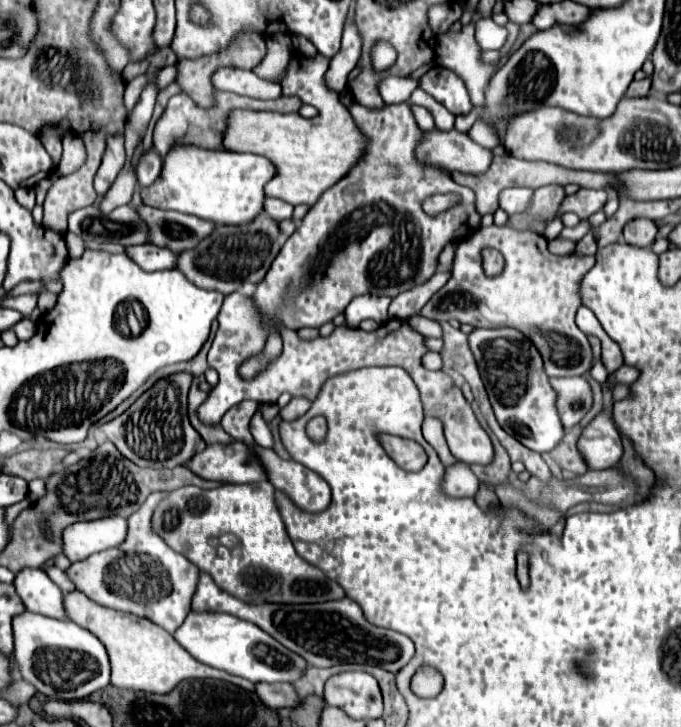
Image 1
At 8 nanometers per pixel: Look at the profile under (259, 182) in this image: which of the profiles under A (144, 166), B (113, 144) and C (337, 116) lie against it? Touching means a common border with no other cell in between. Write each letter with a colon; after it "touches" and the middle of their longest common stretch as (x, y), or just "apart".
A: touches (158, 176)
B: apart
C: touches (260, 155)

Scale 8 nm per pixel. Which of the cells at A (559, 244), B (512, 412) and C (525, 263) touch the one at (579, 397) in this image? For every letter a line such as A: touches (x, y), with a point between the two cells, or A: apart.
A: apart
B: touches (556, 403)
C: touches (568, 376)

